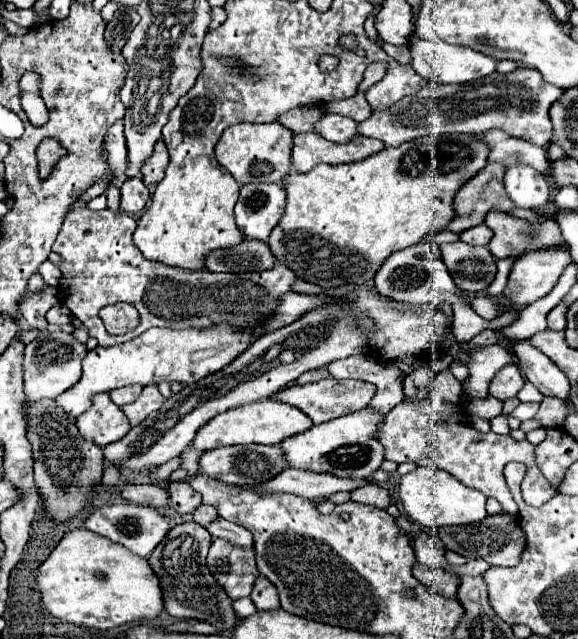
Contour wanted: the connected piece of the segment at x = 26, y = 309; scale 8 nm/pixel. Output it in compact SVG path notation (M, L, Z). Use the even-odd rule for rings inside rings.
M46 287L44 291L38 291L38 293L26 293L20 301L20 313L26 321L28 327L32 329L40 329L44 331L48 327L44 315L46 311L58 303L58 297L56 297L58 289L56 287Z

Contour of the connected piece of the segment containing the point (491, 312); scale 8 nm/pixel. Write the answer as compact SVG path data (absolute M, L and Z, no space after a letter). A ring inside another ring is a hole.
M476 297L476 299L472 299L470 307L472 307L480 317L484 317L484 319L488 319L488 321L492 321L492 319L498 315L498 307L496 307L496 303L494 303L490 297Z

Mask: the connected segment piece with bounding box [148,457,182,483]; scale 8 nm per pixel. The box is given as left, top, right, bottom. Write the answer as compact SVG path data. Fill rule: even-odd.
M180 457L178 459L170 459L170 463L162 463L162 467L158 467L158 469L154 469L154 471L150 471L148 475L150 475L150 479L154 481L154 483L160 483L160 481L168 481L168 477L170 477L170 473L172 471L176 471L178 467L180 467Z

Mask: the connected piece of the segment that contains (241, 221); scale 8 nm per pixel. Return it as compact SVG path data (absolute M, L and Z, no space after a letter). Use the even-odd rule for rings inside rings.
M252 183L244 185L240 189L240 197L236 203L236 221L238 229L248 237L248 239L260 239L266 241L268 235L272 233L272 227L280 221L286 205L286 191L276 185L276 183Z

